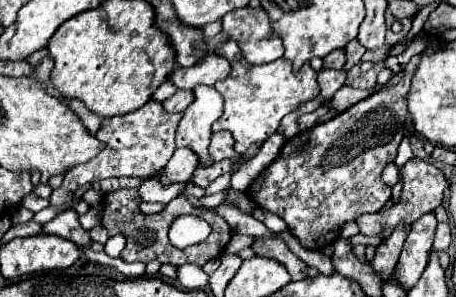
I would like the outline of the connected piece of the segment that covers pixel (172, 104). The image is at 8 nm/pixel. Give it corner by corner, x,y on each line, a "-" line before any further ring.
176,90
176,94
168,100
164,100
162,106
166,112
184,112
192,100
194,100
192,90

